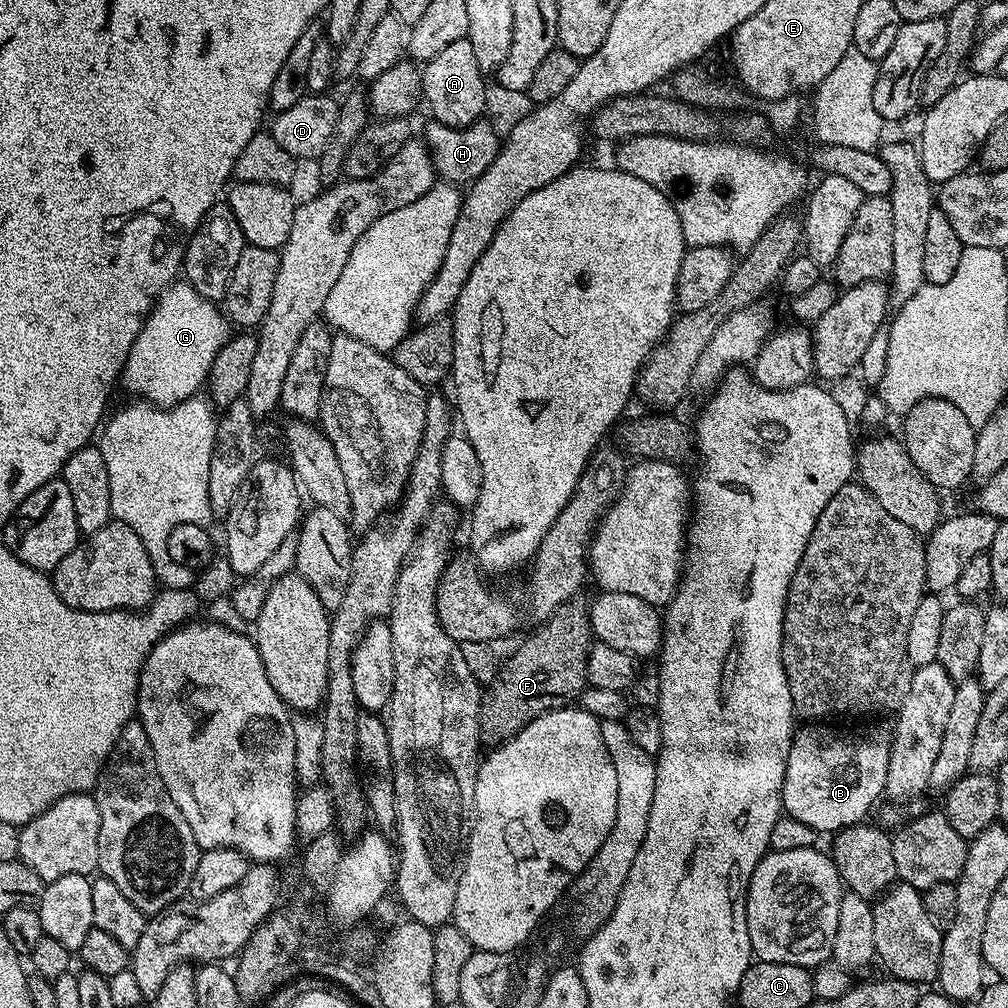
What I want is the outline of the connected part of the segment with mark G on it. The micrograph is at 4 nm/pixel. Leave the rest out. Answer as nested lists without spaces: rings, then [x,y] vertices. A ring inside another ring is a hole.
[[[173,282],[165,288],[163,294],[156,299],[152,313],[145,316],[144,325],[134,338],[134,346],[130,346],[130,354],[126,358],[126,366],[122,373],[122,388],[133,392],[133,397],[141,401],[155,404],[158,408],[172,408],[183,400],[197,395],[196,387],[203,385],[208,379],[208,366],[216,351],[230,339],[230,321],[213,301],[202,298],[198,290],[187,282]]]

